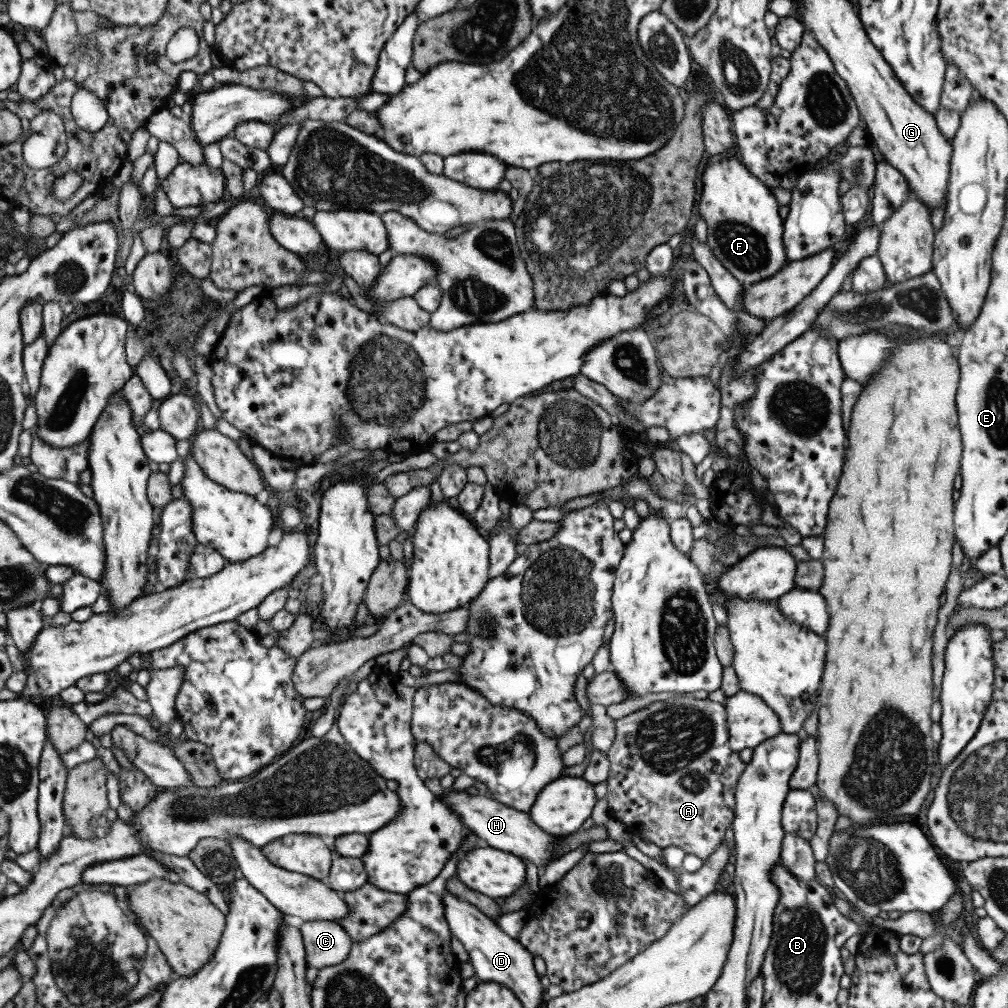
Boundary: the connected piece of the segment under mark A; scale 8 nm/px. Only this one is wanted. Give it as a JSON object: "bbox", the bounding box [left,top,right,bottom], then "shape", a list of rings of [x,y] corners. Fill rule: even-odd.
{"bbox":[605,696,747,862],"shape":[[[676,696],[666,698],[666,700],[655,701],[650,705],[631,712],[619,720],[615,720],[616,740],[607,750],[608,760],[610,760],[610,774],[608,775],[608,793],[605,796],[608,800],[608,806],[613,818],[620,820],[625,824],[628,834],[636,838],[648,838],[656,846],[666,848],[666,846],[675,846],[682,848],[685,854],[696,854],[700,860],[706,862],[718,848],[718,844],[724,840],[726,828],[732,824],[735,817],[736,800],[735,788],[738,784],[740,775],[744,772],[747,764],[740,760],[739,752],[732,750],[728,744],[728,730],[726,708],[720,702],[710,699],[696,699],[688,696]]]}

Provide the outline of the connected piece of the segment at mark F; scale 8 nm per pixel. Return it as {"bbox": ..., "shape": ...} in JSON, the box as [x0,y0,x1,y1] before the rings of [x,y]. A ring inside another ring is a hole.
{"bbox":[698,153,788,286],"shape":[[[736,153],[710,158],[702,174],[702,195],[698,208],[700,218],[707,224],[708,240],[705,244],[724,265],[724,268],[742,283],[748,286],[752,283],[759,283],[761,280],[772,277],[786,266],[788,260],[786,260],[783,246],[784,220],[778,213],[778,201],[769,186],[748,171],[748,167],[742,163]]]}

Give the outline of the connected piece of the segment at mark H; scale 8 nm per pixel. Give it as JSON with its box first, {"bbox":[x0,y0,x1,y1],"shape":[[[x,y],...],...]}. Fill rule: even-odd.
{"bbox":[440,788,562,870],"shape":[[[452,788],[446,790],[446,795],[440,795],[440,800],[452,808],[464,826],[481,840],[484,845],[498,850],[512,853],[522,860],[533,862],[541,870],[550,863],[552,851],[556,847],[556,841],[562,836],[552,836],[544,832],[540,826],[532,822],[529,813],[517,811],[515,808],[502,804],[488,795],[470,795],[465,791],[458,791]]]}

